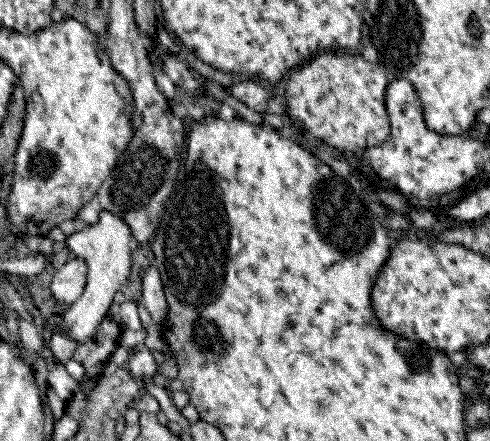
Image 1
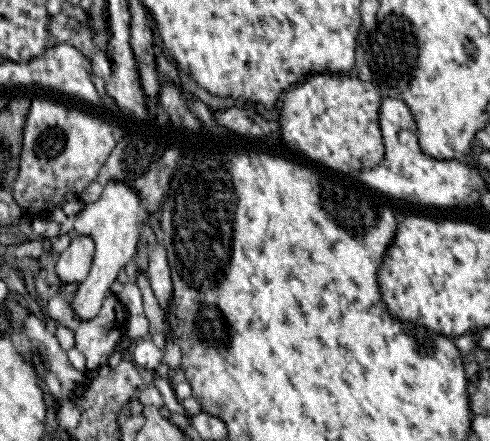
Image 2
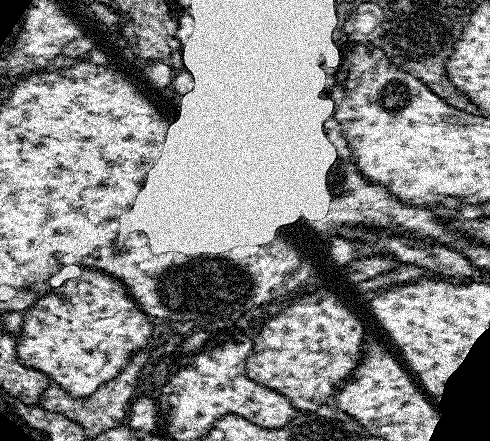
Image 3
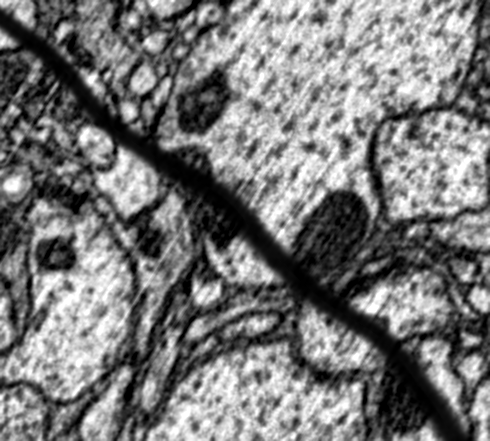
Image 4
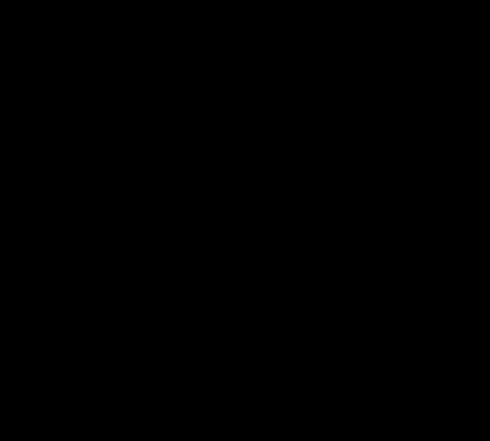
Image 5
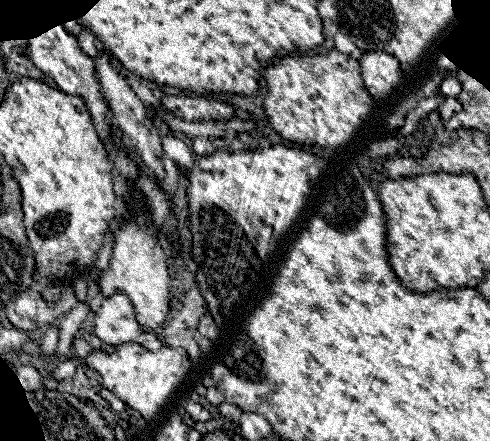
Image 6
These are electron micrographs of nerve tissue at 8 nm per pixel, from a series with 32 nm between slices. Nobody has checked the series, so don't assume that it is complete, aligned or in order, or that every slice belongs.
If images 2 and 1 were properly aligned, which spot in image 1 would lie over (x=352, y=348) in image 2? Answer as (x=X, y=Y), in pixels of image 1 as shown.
(x=347, y=367)

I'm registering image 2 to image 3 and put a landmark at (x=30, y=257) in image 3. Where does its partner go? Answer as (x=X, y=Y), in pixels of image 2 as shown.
(x=404, y=365)

